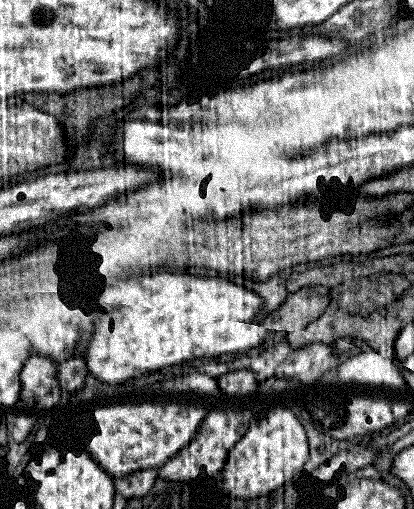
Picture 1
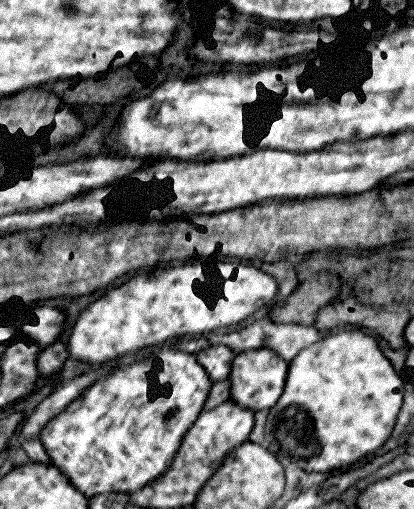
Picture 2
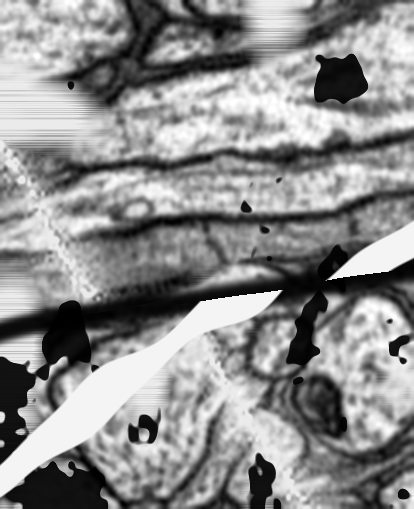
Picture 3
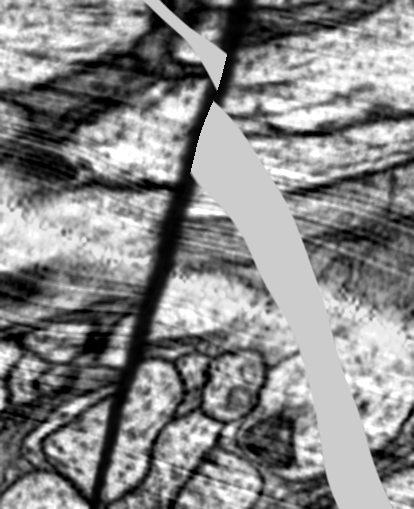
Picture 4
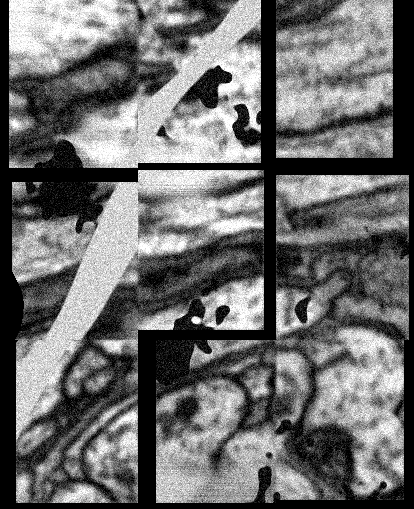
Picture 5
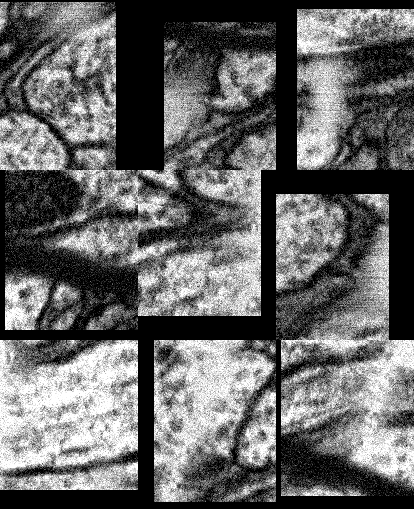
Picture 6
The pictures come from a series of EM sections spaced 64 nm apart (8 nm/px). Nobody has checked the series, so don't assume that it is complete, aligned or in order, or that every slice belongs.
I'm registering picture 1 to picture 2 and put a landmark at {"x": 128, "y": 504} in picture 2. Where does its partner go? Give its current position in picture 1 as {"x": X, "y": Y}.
{"x": 156, "y": 480}

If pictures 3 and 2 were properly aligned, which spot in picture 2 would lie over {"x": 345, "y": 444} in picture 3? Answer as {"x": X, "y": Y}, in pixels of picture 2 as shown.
{"x": 321, "y": 462}

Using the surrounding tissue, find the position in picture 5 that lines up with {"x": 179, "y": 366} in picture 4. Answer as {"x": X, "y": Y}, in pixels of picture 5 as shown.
{"x": 241, "y": 379}

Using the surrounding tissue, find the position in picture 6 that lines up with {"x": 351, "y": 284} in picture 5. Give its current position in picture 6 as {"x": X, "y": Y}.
{"x": 376, "y": 157}

